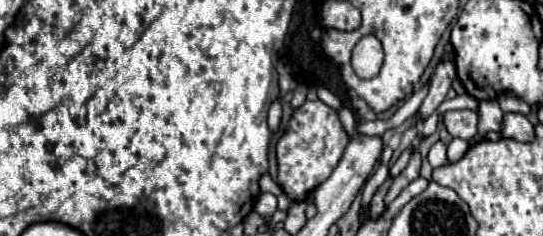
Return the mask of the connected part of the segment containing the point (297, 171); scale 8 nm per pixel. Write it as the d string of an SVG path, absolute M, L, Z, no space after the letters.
M305 101L289 121L289 129L277 143L277 163L279 177L277 183L281 189L293 197L295 201L305 199L317 185L321 185L337 167L345 147L349 143L349 135L339 119L339 111L325 105L323 101Z

